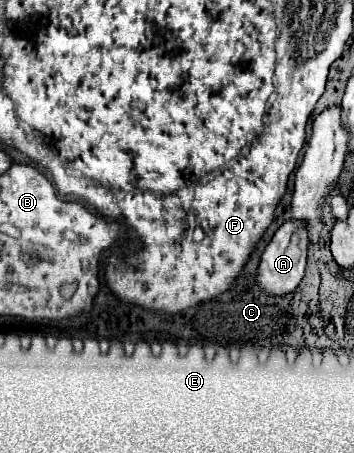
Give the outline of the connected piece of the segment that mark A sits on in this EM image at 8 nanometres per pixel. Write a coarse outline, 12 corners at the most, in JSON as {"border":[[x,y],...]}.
{"border":[[288,219],[262,253],[258,285],[280,297],[304,277],[306,223]]}

